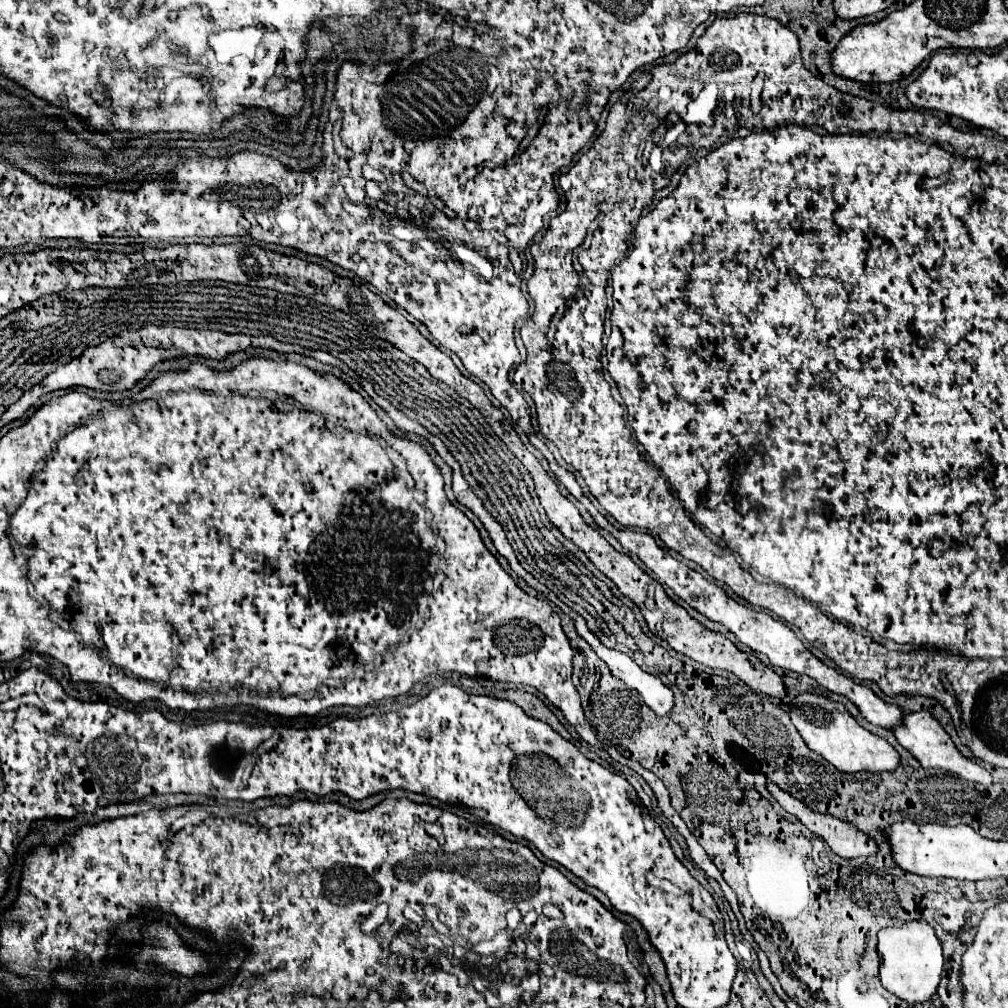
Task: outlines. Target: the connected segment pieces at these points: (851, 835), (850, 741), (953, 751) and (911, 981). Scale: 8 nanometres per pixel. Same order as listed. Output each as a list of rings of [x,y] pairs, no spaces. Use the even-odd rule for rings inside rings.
[[[767,783],[767,789],[787,813],[795,815],[813,835],[825,839],[831,851],[837,853],[839,857],[851,859],[851,857],[869,857],[877,853],[877,845],[865,833],[857,831],[853,825],[841,823],[841,819],[833,819],[831,815],[821,815],[811,811],[799,799],[779,789],[775,783]]]
[[[809,691],[799,693],[791,703],[789,703],[789,717],[793,725],[797,727],[799,735],[807,743],[807,747],[819,755],[823,755],[831,765],[835,765],[839,771],[845,773],[859,773],[859,771],[893,771],[899,763],[899,753],[881,737],[869,733],[863,729],[849,713],[847,709],[825,697],[825,695],[815,695]]]
[[[917,711],[917,713],[905,713],[901,719],[901,725],[891,729],[895,739],[899,741],[901,747],[905,747],[925,769],[943,769],[949,773],[957,773],[967,781],[977,781],[981,785],[991,785],[991,773],[987,769],[983,769],[981,765],[977,765],[975,761],[963,757],[957,747],[953,745],[951,737],[945,733],[945,729],[939,725],[939,721],[929,713],[929,711]]]
[[[907,921],[901,927],[889,927],[879,931],[877,951],[881,955],[881,985],[907,1003],[929,1001],[939,985],[943,971],[943,951],[935,937],[935,931],[925,921]]]

